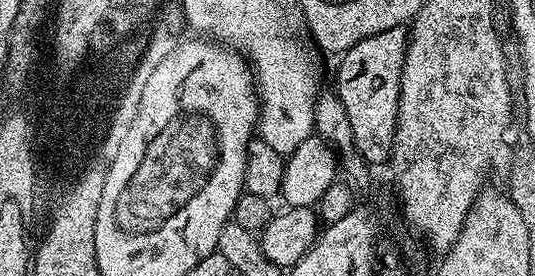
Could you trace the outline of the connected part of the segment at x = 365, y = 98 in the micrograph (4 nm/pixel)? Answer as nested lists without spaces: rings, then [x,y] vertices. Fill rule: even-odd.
[[[397,25],[388,31],[380,31],[380,35],[368,35],[360,39],[351,49],[341,54],[338,65],[338,98],[348,111],[348,123],[352,123],[354,148],[358,150],[362,160],[371,166],[389,162],[390,151],[394,148],[394,132],[398,122],[398,100],[400,99],[400,75],[402,64],[406,58],[406,42],[408,33],[403,26]]]

